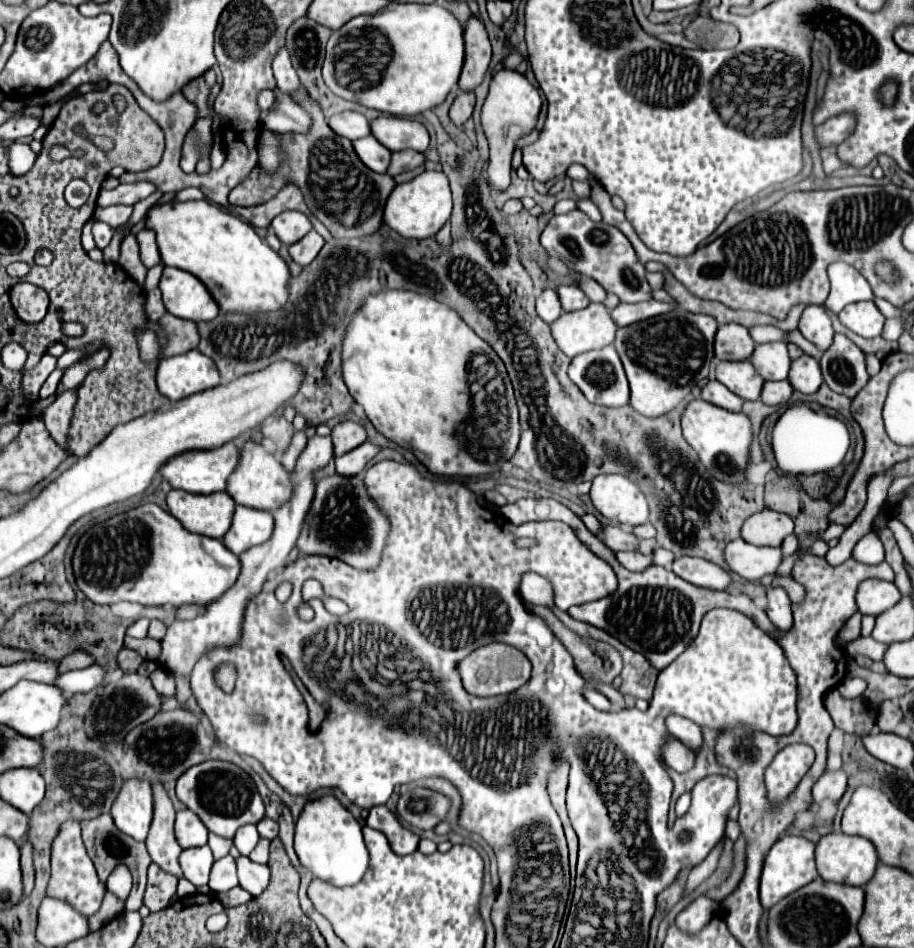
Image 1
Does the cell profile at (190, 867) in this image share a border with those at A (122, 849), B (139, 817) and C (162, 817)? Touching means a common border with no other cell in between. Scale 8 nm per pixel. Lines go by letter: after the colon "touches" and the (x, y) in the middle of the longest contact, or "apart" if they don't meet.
A: apart
B: apart
C: touches (180, 864)

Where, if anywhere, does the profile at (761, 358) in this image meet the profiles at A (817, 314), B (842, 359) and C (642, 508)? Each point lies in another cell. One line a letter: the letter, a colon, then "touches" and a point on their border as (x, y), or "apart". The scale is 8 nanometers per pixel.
A: apart
B: apart
C: apart

